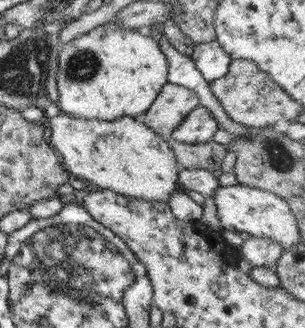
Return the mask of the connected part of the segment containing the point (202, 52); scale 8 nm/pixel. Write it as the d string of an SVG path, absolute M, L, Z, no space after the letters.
M216 40L194 44L189 58L207 83L225 75L231 60Z

